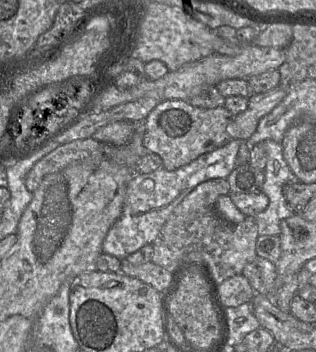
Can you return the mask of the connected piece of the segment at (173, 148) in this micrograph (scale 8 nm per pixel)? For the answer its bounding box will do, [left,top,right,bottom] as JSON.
[143,100,233,171]

